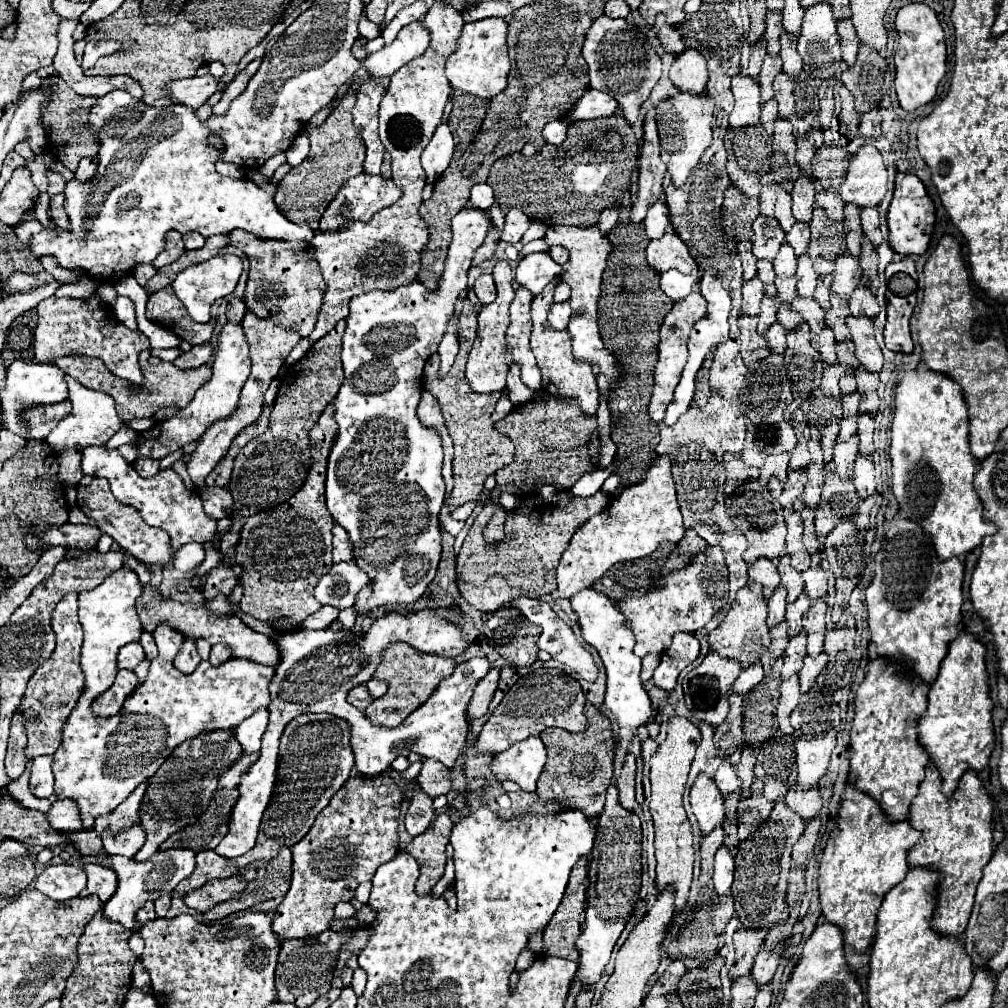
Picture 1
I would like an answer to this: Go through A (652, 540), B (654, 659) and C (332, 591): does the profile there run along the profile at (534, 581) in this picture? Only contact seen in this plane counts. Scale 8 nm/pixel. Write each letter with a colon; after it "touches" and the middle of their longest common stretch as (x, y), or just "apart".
A: touches (570, 540)
B: apart
C: apart

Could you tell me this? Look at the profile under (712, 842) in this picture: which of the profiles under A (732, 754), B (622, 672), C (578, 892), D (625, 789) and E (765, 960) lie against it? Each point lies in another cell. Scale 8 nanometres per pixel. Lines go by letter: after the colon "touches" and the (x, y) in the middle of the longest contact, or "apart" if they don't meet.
A: apart
B: apart
C: apart
D: apart
E: apart

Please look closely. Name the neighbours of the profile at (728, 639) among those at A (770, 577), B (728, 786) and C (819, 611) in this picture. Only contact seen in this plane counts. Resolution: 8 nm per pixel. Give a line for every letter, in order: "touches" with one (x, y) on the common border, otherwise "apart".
A: touches (762, 587)
B: apart
C: apart

